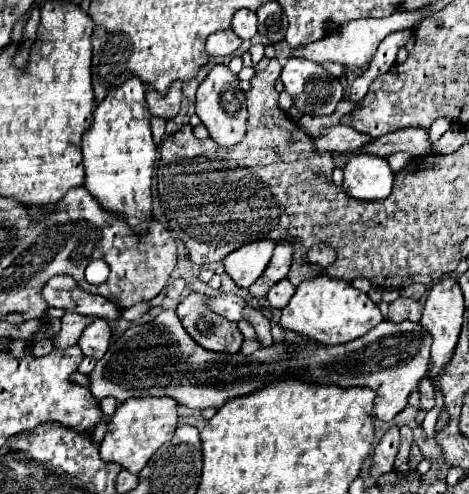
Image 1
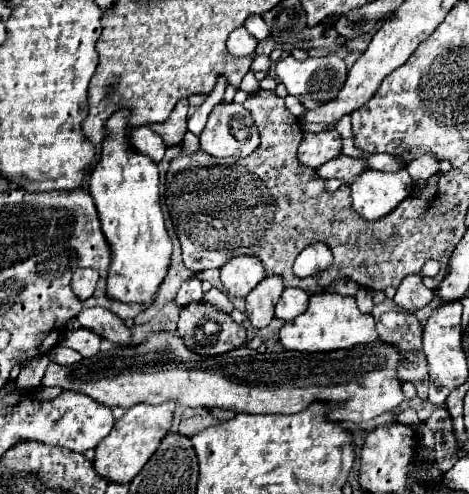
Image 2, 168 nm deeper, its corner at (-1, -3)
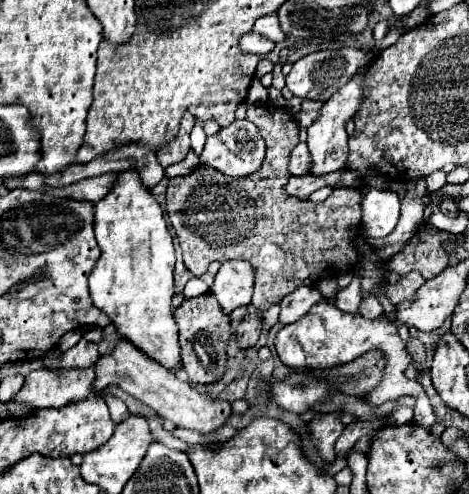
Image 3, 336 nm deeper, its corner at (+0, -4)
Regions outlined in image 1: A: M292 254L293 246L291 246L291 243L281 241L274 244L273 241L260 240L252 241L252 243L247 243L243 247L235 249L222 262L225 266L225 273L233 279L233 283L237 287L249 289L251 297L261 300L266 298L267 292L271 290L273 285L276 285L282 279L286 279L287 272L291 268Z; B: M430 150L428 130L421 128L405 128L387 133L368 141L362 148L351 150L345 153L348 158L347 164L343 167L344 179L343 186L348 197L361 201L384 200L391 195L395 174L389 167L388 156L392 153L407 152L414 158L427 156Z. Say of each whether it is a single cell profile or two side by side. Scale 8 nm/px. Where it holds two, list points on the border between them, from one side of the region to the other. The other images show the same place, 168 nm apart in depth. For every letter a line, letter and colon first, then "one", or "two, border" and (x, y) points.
A: two, border (276, 244), (268, 263), (248, 288)
B: two, border (348, 158), (351, 155), (360, 153), (374, 154), (387, 158)

